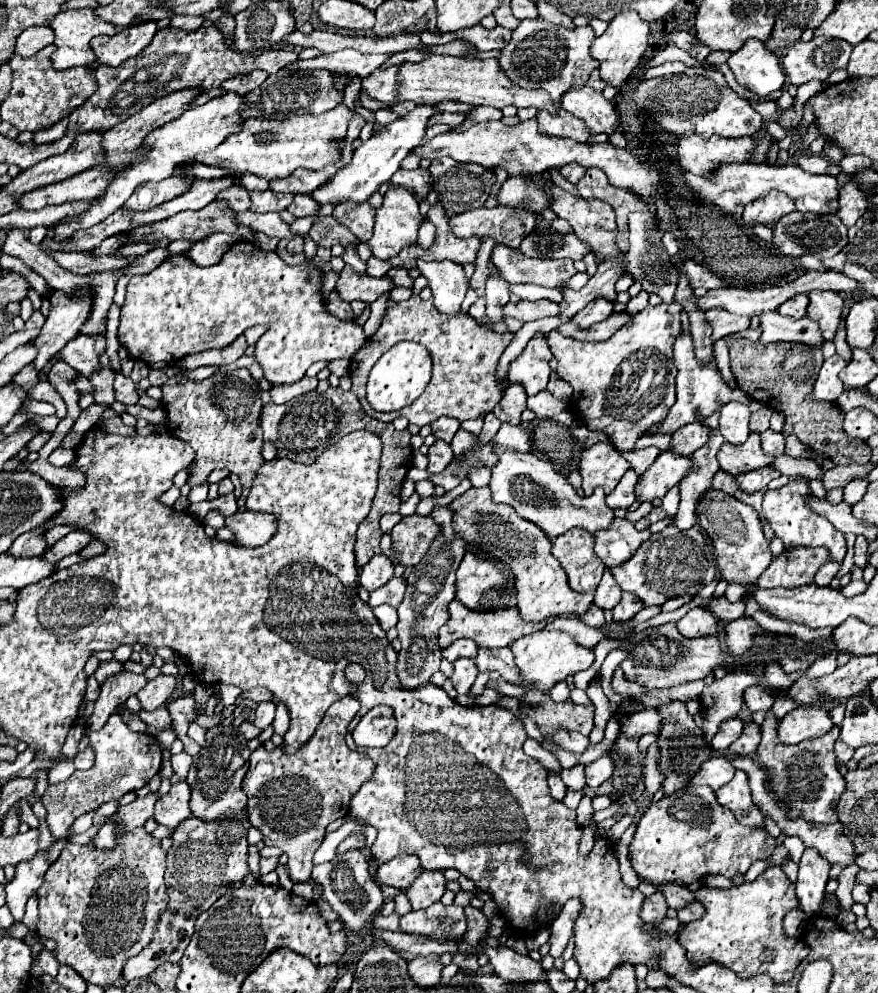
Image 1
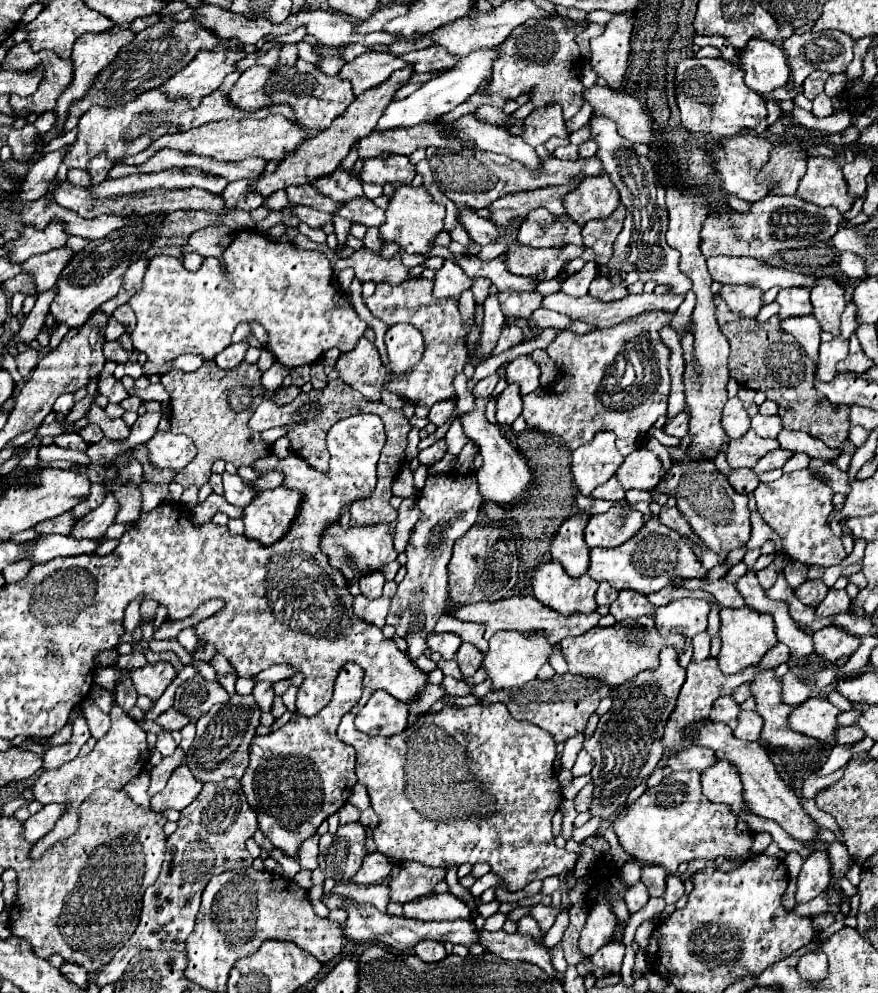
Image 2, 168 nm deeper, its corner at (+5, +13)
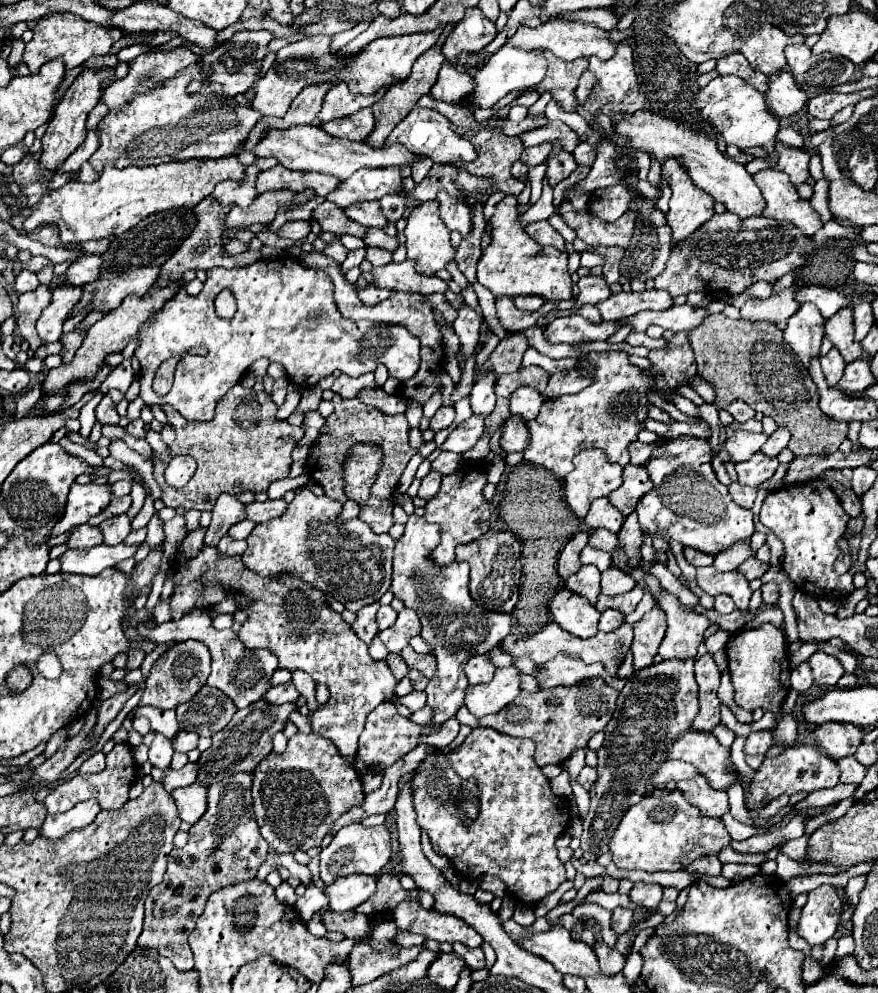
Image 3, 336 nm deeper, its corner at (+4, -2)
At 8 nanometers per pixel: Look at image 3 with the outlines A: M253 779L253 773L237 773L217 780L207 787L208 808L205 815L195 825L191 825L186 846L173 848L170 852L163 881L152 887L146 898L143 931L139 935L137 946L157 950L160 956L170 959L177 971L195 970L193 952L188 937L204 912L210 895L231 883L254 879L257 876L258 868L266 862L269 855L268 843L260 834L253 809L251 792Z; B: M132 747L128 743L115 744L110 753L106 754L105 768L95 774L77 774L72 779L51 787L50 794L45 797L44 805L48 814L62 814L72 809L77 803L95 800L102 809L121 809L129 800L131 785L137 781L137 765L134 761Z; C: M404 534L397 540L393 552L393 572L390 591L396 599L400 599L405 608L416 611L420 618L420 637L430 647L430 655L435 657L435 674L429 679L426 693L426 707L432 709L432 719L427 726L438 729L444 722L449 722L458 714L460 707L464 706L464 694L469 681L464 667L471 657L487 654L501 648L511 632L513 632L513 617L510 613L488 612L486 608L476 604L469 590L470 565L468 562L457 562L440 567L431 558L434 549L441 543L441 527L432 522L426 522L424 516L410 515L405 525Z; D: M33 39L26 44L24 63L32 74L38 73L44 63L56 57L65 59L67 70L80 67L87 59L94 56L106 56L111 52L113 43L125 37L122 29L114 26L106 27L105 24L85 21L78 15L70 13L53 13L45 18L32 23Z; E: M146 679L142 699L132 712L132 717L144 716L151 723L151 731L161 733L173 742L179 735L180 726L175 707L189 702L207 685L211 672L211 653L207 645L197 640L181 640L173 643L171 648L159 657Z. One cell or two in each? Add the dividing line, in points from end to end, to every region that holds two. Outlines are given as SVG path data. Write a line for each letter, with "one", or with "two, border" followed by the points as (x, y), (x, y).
A: one
B: one
C: one
D: one
E: two, border (138, 706), (152, 705), (163, 709), (174, 709)

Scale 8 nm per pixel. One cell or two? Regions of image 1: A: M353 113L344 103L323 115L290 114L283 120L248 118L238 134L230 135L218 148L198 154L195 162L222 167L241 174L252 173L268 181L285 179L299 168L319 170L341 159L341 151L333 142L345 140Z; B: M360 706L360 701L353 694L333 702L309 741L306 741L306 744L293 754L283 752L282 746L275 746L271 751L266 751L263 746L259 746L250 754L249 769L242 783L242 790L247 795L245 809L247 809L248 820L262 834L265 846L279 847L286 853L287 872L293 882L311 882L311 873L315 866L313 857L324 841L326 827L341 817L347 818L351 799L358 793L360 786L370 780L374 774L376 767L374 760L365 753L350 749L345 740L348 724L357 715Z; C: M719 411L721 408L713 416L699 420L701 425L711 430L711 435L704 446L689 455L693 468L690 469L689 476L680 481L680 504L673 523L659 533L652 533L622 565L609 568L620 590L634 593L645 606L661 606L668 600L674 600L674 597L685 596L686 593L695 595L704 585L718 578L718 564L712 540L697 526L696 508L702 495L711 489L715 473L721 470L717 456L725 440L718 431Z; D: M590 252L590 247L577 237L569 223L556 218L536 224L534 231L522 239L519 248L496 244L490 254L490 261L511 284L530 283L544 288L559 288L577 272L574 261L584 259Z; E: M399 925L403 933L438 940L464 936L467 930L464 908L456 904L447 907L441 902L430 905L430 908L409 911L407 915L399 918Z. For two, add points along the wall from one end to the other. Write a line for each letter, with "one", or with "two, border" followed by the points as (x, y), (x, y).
A: one
B: one
C: two, border (672, 524), (682, 530), (694, 525), (696, 526)
D: two, border (519, 248), (527, 256), (555, 259), (566, 258), (573, 262)
E: one

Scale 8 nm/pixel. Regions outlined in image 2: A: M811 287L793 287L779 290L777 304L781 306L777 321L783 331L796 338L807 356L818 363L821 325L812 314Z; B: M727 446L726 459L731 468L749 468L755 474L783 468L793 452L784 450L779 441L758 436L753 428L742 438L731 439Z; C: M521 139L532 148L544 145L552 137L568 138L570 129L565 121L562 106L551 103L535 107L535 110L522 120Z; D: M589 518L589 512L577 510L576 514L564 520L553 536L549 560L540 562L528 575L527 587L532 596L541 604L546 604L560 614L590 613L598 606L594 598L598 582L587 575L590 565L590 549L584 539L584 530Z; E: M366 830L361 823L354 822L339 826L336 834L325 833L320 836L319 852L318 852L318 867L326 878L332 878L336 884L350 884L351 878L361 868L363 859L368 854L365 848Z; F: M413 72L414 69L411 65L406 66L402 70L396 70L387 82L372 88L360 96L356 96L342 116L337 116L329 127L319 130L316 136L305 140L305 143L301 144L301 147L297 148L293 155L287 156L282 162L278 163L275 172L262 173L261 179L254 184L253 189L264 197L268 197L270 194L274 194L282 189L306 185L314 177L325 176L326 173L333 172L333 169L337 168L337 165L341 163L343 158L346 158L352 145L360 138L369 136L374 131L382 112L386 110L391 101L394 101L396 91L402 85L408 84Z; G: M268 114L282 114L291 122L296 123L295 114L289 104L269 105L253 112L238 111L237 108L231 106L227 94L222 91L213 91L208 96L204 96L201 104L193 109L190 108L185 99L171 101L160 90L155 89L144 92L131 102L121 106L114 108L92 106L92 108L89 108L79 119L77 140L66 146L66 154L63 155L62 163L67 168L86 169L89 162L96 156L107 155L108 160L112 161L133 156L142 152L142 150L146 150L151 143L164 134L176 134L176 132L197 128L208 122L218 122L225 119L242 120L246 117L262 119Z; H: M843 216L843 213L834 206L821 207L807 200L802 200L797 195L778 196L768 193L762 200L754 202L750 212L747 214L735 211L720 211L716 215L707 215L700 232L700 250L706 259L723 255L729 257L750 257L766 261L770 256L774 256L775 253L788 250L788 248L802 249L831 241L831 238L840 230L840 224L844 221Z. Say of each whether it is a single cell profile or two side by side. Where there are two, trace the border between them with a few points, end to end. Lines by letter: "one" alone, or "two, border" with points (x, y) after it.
A: two, border (811, 313), (794, 315), (777, 318)
B: two, border (779, 448), (765, 453), (750, 468)
C: one
D: two, border (549, 559), (557, 561), (574, 578), (586, 575)
E: one
F: one
G: one
H: one

